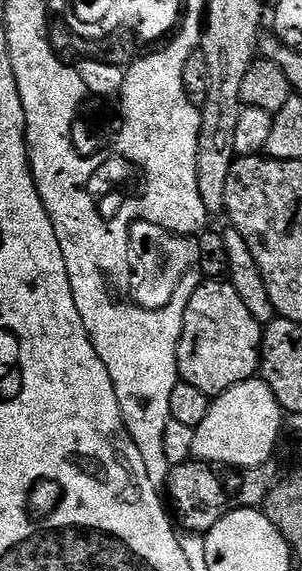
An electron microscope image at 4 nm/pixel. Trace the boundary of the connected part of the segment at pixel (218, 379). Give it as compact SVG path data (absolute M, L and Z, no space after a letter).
M200 281L185 308L185 320L177 352L179 377L182 381L193 384L193 388L206 394L212 396L223 394L229 388L258 375L259 345L262 339L263 326L255 319L253 312L249 312L249 308L245 308L241 296L237 296L237 288L233 288L230 281Z

